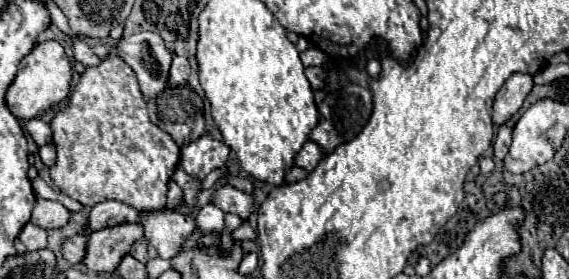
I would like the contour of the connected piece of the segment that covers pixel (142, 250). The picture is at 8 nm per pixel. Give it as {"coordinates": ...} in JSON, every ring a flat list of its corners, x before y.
{"coordinates":[[139,239,139,241,135,241,133,247,131,247,131,257,135,257,135,259,141,261,141,263,149,263,151,259,157,257,157,251,155,251,149,243,143,243,143,239]]}

